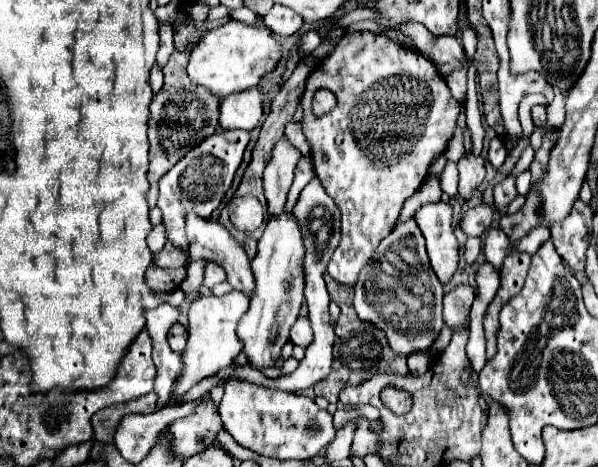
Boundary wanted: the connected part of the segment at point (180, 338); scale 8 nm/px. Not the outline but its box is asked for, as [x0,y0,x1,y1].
[169,322,187,352]

